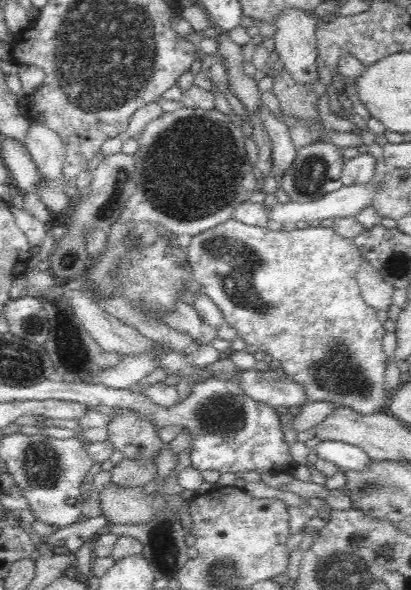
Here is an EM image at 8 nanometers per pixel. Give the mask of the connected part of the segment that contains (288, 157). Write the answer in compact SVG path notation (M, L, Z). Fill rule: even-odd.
M260 107L260 118L266 128L271 143L271 173L284 175L290 169L297 154L297 147L293 144L288 133L288 126L277 120L269 108Z

